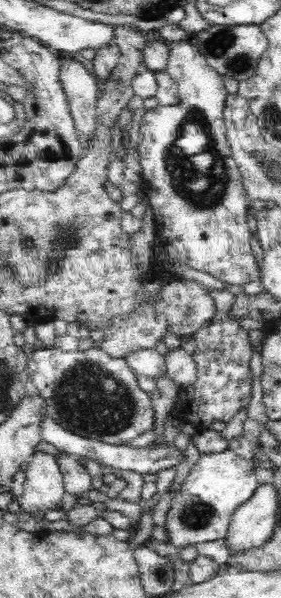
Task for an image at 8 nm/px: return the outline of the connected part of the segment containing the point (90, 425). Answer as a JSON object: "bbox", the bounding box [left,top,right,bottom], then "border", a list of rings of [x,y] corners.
{"bbox":[27,346,156,446],"border":[[[56,346],[48,349],[39,347],[28,359],[27,374],[48,404],[47,415],[68,432],[87,440],[122,446],[129,445],[132,440],[150,430],[154,431],[156,416],[152,401],[148,393],[140,389],[138,376],[130,369],[126,360],[112,358],[102,348],[90,348],[86,352],[64,352]]]}

